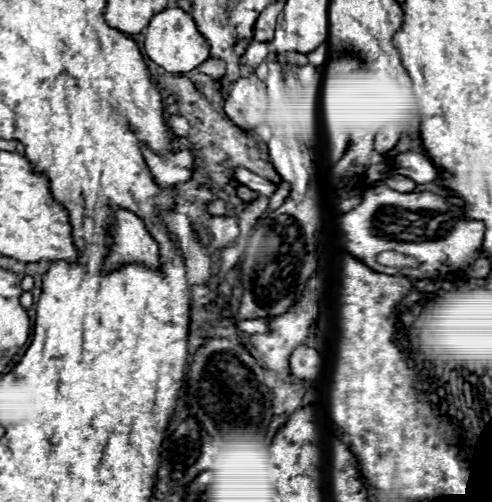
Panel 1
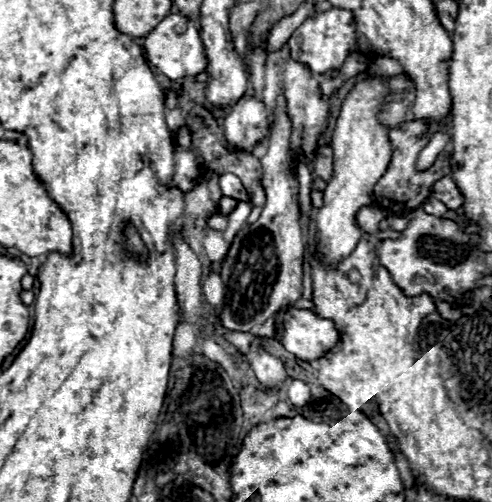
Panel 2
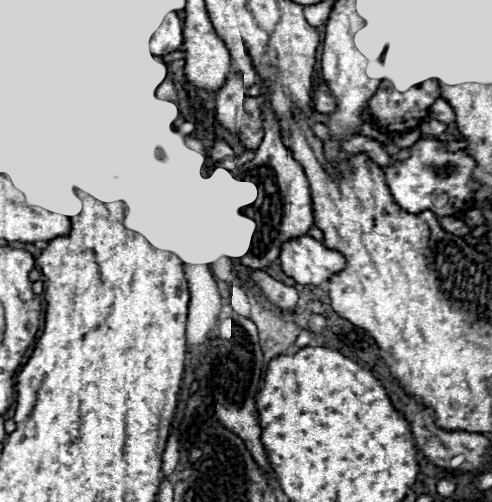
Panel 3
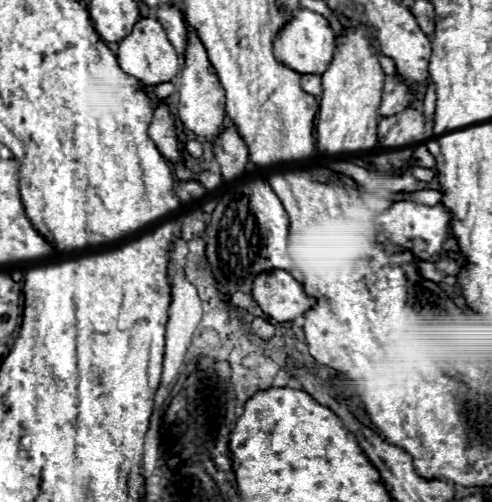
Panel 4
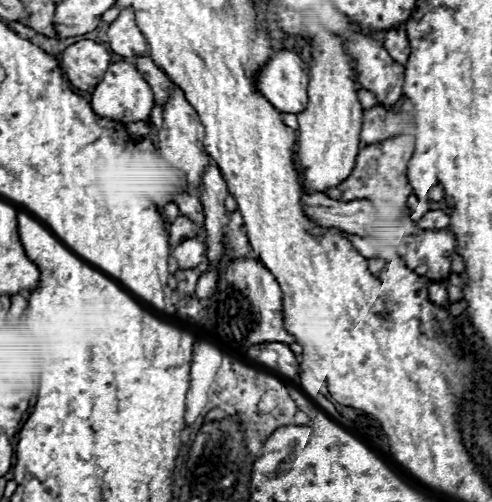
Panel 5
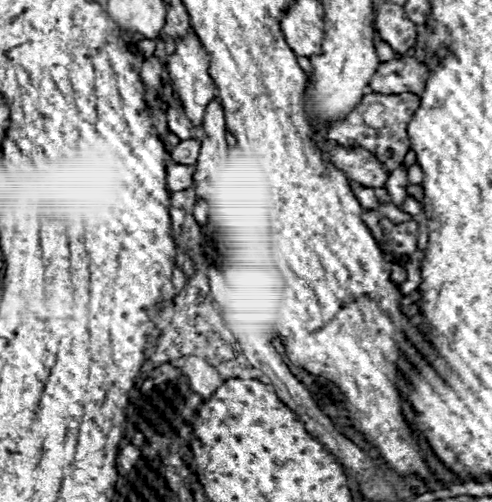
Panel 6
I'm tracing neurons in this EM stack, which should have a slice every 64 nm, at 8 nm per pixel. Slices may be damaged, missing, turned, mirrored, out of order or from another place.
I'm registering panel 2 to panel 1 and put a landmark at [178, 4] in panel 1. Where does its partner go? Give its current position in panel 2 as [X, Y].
[185, 11]

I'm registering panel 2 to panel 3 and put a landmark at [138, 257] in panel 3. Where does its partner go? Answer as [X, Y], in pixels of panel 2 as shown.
[132, 275]

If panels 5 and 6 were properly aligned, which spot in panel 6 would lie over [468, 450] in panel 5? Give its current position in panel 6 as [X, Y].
[419, 423]

